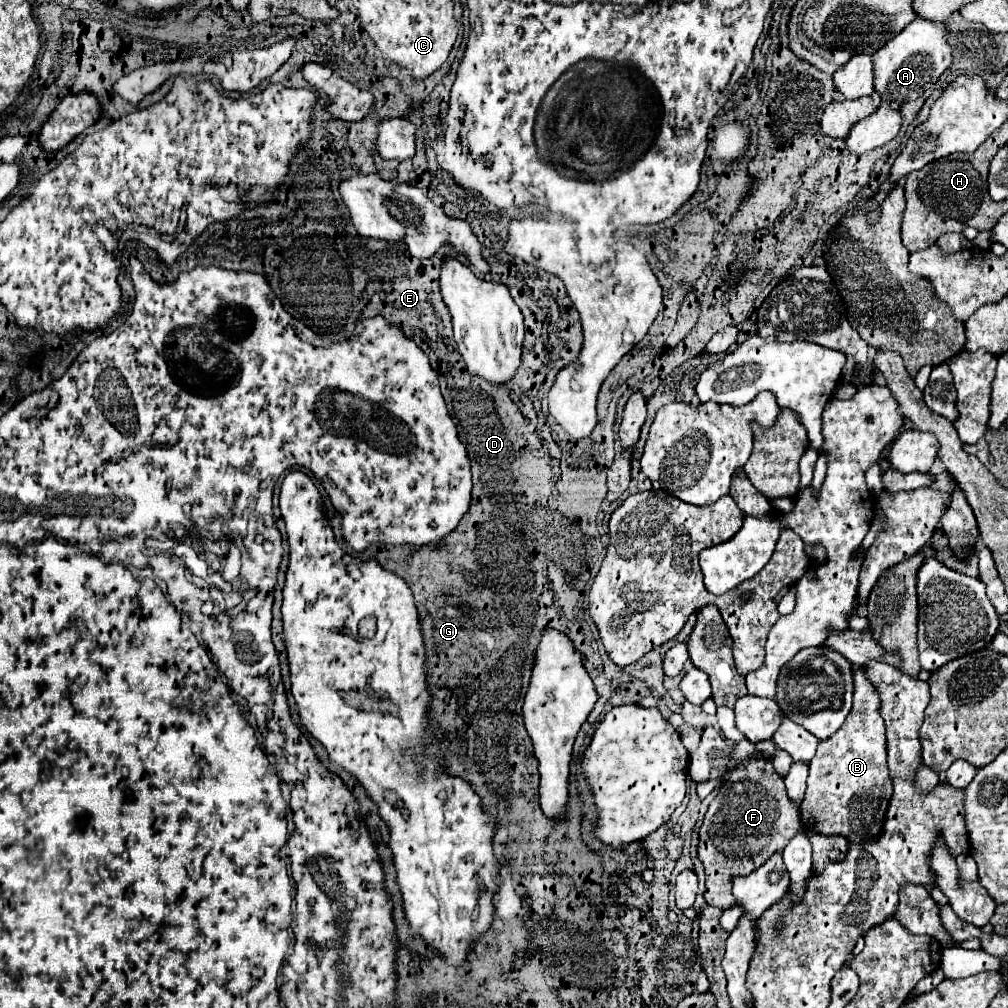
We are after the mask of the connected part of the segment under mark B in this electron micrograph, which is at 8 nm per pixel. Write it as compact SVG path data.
M853 668L853 708L843 726L833 736L819 742L817 754L809 766L807 792L799 806L803 828L819 834L841 834L849 842L873 840L873 836L881 832L881 818L885 816L885 808L893 794L885 760L885 726L879 714L877 692L869 688L863 668Z

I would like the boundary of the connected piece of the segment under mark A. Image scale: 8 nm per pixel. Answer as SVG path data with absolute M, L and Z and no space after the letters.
M915 18L905 30L901 30L893 40L889 40L871 56L875 72L875 92L879 92L879 96L893 108L899 108L901 104L923 96L925 90L929 90L951 64L951 48L945 36L947 34L943 22Z

